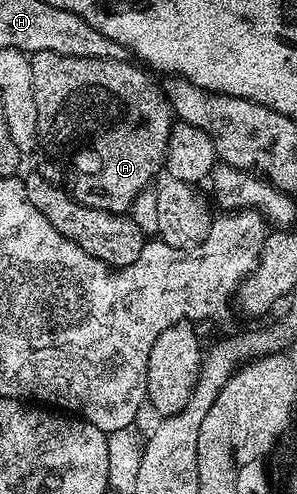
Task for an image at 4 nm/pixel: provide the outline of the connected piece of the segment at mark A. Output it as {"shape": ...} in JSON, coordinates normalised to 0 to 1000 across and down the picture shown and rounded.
{"shape":[[[121,105],[101,113],[138,306],[155,306],[158,320],[202,346],[226,348],[215,381],[253,405],[300,421],[401,433],[434,431],[455,401],[515,374],[505,370],[532,348],[539,356],[559,328],[559,289],[593,249],[549,172],[529,170],[502,144],[438,128],[434,119],[242,117],[172,105]]]}

